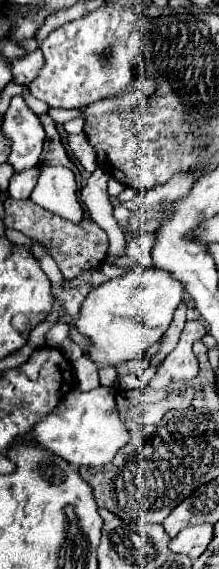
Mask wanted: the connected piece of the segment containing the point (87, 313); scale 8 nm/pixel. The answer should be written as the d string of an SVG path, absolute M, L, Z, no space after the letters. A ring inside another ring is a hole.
M129 266L123 276L93 288L85 298L79 316L75 318L77 330L93 340L89 356L97 366L115 366L119 360L143 358L145 350L155 344L169 328L177 306L183 302L183 284L171 272L155 266Z

